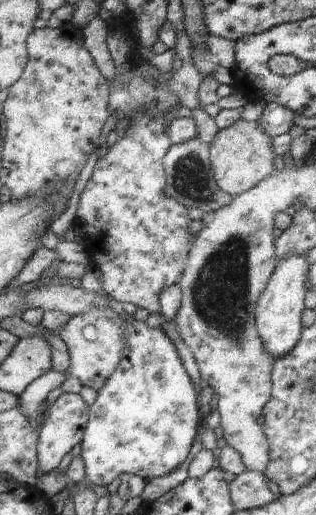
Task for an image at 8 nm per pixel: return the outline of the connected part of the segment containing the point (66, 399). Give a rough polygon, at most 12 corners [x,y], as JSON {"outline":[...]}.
{"outline":[[63,393],[39,428],[40,473],[81,443],[91,406]]}

